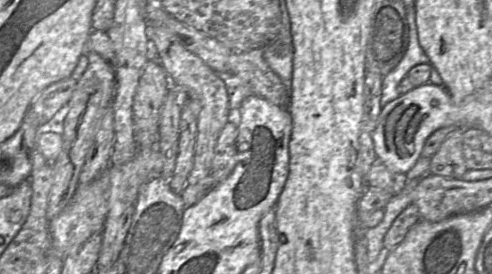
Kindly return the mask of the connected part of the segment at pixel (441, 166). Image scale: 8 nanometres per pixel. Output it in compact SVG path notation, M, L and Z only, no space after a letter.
M463 129L453 130L430 161L429 172L448 178L462 179L467 171L463 156Z

